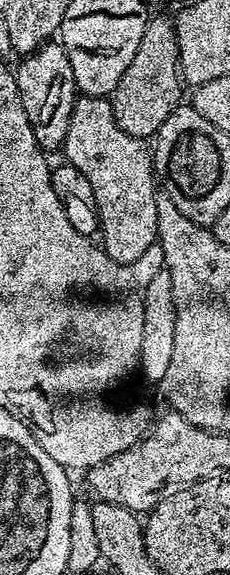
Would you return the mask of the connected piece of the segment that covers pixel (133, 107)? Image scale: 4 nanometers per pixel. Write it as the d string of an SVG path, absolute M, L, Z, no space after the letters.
M152 17L145 28L145 36L141 36L137 56L133 56L129 68L125 68L125 76L121 76L121 84L117 84L115 93L109 98L121 132L127 132L134 138L154 139L161 124L165 124L165 120L169 120L172 112L181 105L182 98L179 97L183 90L185 86L179 72L179 45L175 42L172 19Z

